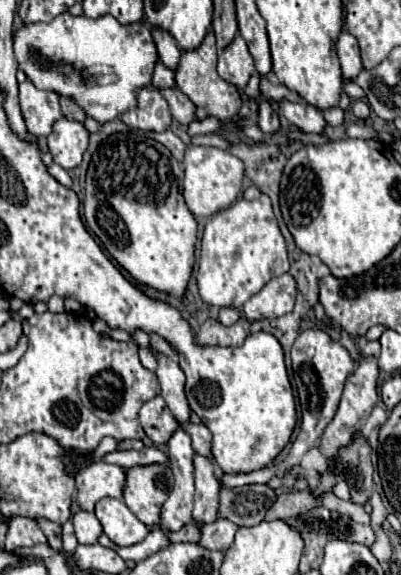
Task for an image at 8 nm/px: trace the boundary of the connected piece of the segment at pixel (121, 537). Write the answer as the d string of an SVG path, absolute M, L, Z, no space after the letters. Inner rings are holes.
M100 499L96 503L96 517L102 523L104 533L122 547L144 541L148 527L124 505L122 499Z

